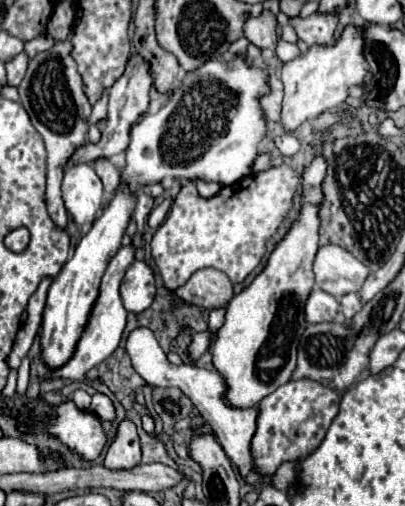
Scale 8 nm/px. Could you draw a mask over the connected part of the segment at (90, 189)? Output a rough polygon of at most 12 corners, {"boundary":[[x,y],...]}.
{"boundary":[[91,164],[65,170],[63,202],[79,226],[103,208]]}

